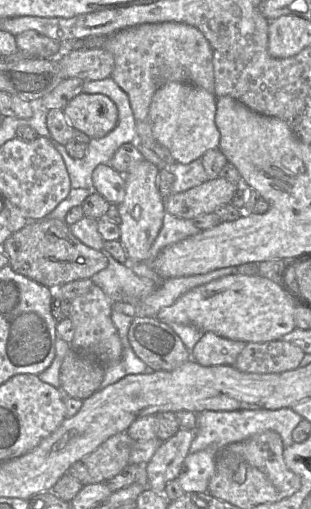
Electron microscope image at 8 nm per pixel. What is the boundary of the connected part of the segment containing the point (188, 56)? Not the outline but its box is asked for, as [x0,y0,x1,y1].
[103,22,214,164]

